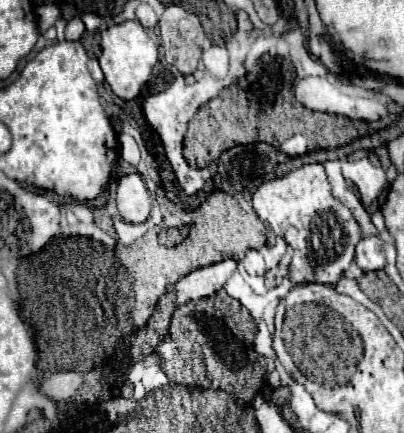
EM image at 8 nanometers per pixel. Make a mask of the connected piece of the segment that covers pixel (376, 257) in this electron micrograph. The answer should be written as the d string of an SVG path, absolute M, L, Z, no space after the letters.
M365 236L355 248L355 264L363 270L381 270L385 266L383 242L379 236Z

